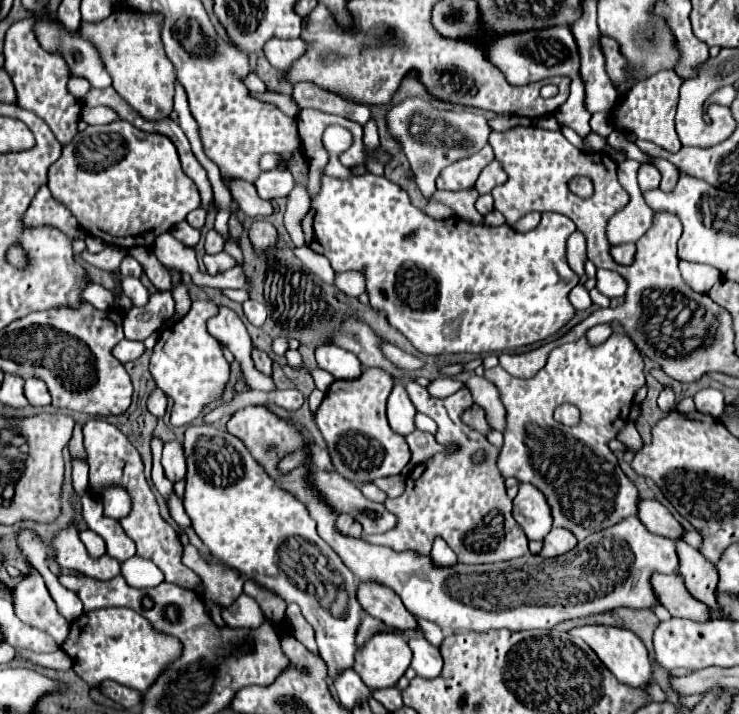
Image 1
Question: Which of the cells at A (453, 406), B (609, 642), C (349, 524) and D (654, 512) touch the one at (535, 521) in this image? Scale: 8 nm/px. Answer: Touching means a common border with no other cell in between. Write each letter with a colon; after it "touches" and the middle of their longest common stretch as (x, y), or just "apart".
A: touches (517, 522)
B: apart
C: apart
D: apart

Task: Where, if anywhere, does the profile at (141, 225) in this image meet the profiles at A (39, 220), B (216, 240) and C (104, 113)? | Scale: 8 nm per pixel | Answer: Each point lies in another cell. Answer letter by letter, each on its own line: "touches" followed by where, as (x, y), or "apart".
A: touches (66, 208)
B: apart
C: touches (103, 123)

